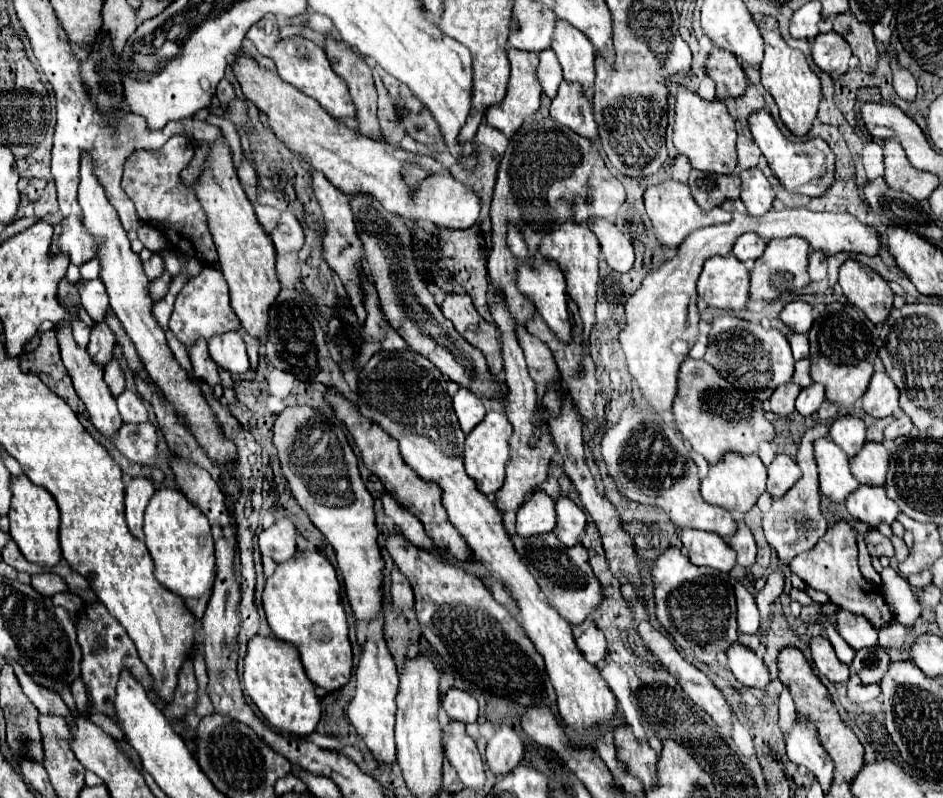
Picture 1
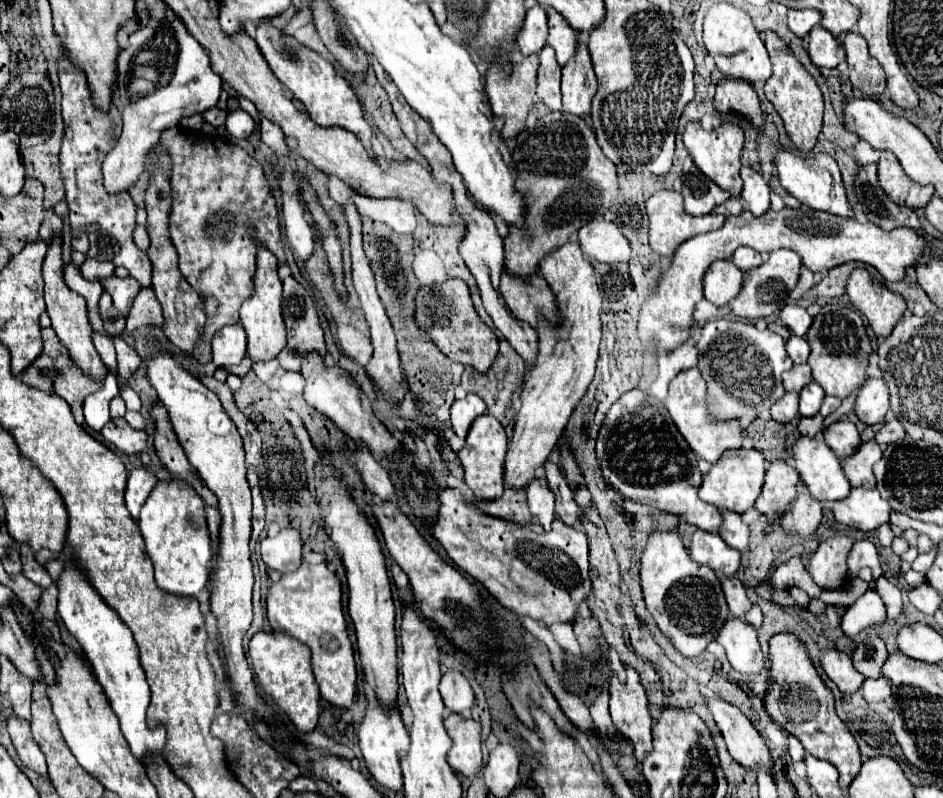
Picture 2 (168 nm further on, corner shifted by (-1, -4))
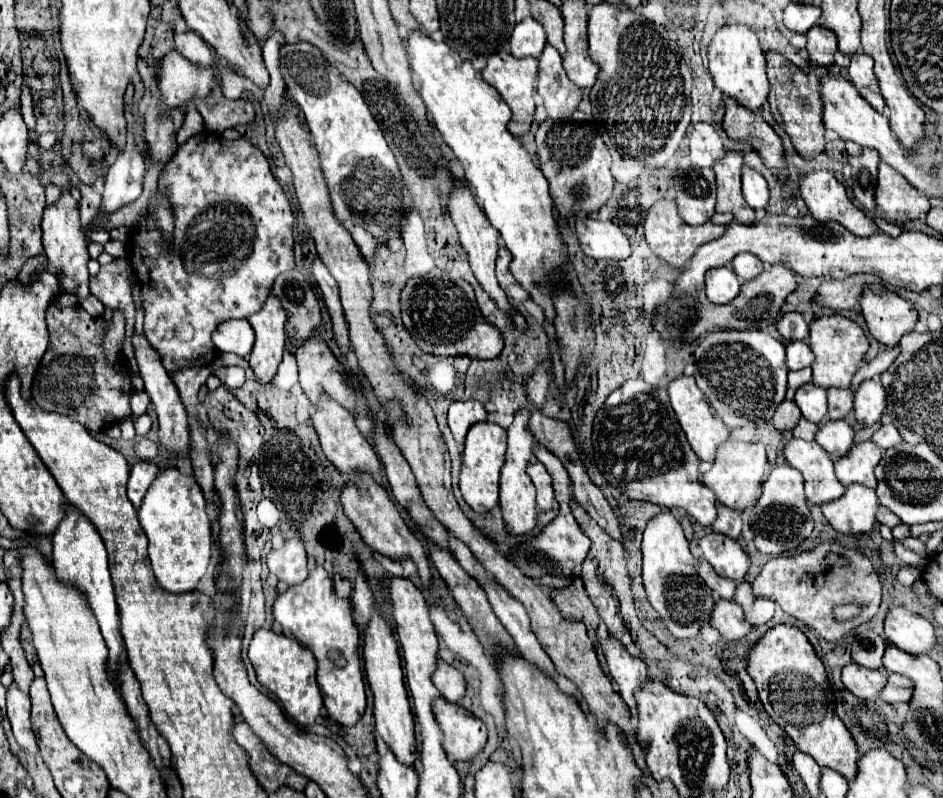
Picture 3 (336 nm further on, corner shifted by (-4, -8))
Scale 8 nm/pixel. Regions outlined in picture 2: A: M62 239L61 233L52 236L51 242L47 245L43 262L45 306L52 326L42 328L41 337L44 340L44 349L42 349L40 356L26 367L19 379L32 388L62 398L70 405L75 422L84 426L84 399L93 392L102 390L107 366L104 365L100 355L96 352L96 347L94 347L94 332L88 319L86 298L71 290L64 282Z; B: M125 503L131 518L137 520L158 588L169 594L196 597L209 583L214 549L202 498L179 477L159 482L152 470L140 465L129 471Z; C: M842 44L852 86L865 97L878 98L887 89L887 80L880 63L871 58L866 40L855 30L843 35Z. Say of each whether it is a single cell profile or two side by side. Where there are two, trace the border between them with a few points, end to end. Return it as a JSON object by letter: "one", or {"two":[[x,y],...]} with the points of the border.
{"A":{"two":[[51,326],[75,364],[89,377],[101,384]]},"B":{"two":[[158,481],[149,491],[138,512],[137,519]]},"C":"one"}

